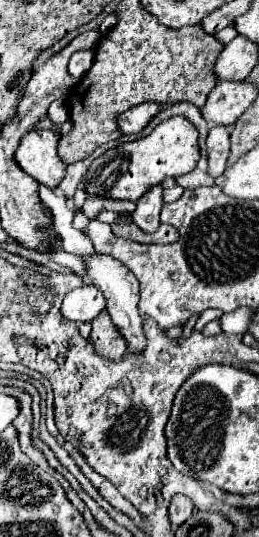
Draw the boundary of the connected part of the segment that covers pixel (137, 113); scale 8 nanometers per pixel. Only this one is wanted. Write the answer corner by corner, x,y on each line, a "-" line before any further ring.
144,103
144,105
138,105
138,107
132,107
128,109
128,113
122,113
116,123
118,123
118,129
122,135
130,135
130,133
140,133
148,121
162,109
162,105
158,103

